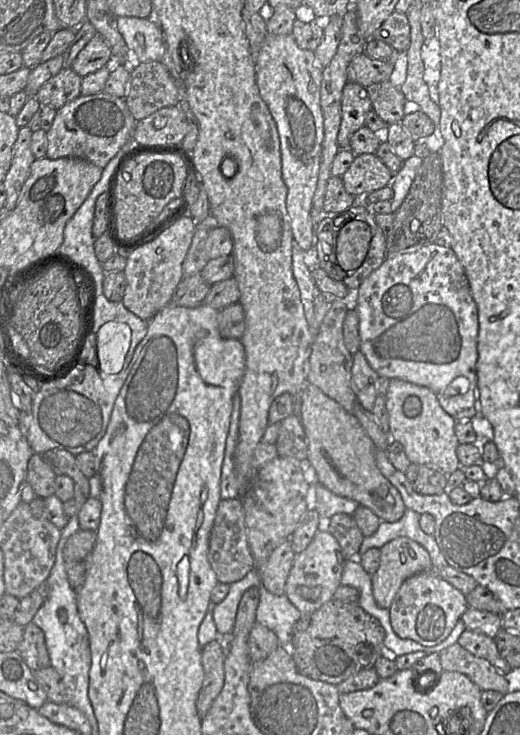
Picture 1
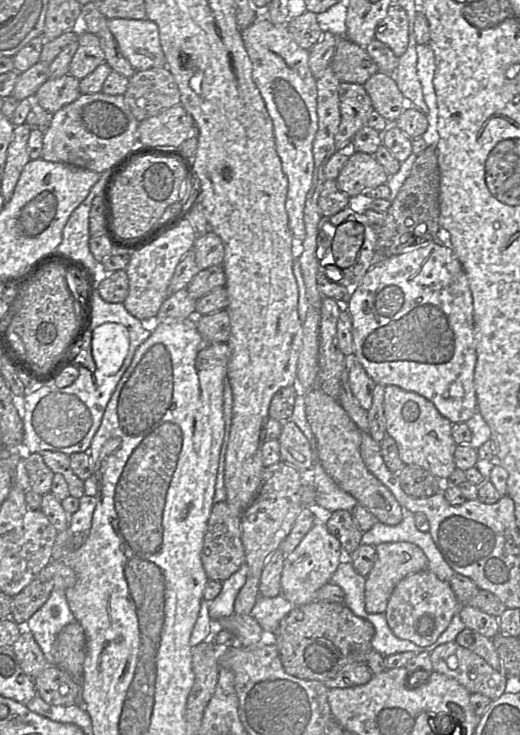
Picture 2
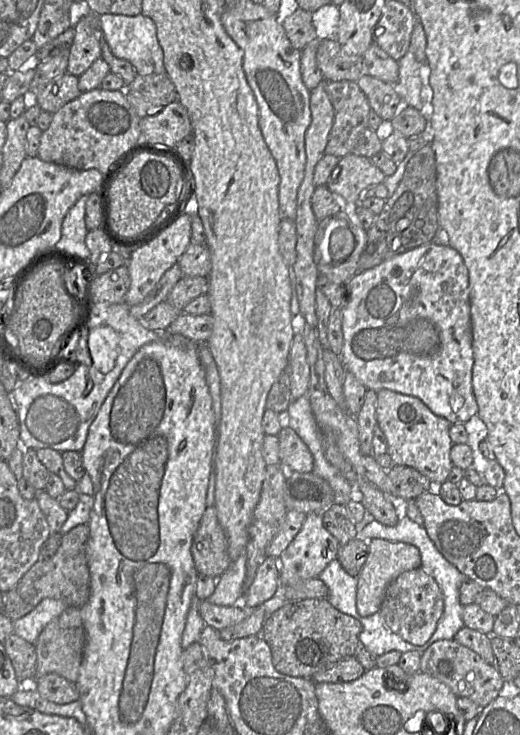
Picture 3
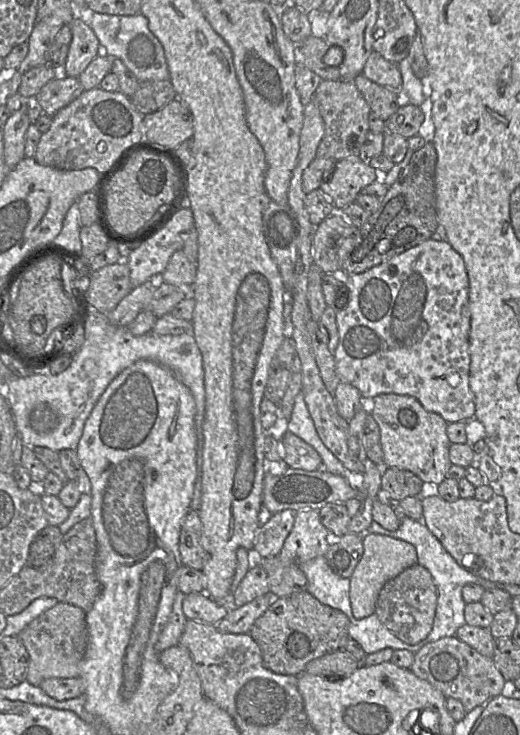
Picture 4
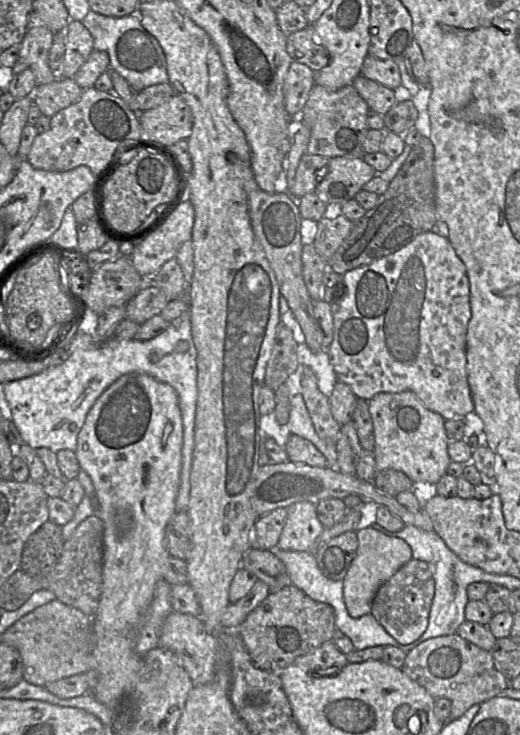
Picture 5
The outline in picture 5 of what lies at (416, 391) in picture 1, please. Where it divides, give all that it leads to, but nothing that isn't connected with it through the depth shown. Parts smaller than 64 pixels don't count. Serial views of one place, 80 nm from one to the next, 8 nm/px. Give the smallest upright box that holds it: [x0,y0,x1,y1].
[368,392,451,484]

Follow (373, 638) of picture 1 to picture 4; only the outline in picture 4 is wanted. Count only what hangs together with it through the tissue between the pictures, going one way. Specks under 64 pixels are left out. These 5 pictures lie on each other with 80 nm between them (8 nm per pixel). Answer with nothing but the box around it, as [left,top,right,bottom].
[248,591,349,676]

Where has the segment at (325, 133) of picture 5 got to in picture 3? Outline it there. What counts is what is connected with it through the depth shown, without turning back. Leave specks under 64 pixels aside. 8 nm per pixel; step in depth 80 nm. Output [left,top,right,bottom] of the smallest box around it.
[324,81,371,158]

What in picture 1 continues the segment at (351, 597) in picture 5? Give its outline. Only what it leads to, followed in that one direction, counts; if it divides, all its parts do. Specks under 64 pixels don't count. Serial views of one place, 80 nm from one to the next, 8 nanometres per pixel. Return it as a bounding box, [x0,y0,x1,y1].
[372,537,432,608]

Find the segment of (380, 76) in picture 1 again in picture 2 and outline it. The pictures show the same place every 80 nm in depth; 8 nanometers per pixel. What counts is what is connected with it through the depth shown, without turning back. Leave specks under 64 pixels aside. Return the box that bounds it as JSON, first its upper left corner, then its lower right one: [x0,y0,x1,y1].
[330,38,379,85]

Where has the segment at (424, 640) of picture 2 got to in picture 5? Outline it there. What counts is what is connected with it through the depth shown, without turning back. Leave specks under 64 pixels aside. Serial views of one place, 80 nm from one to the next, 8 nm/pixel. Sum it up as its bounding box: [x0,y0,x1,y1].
[371,559,435,645]

